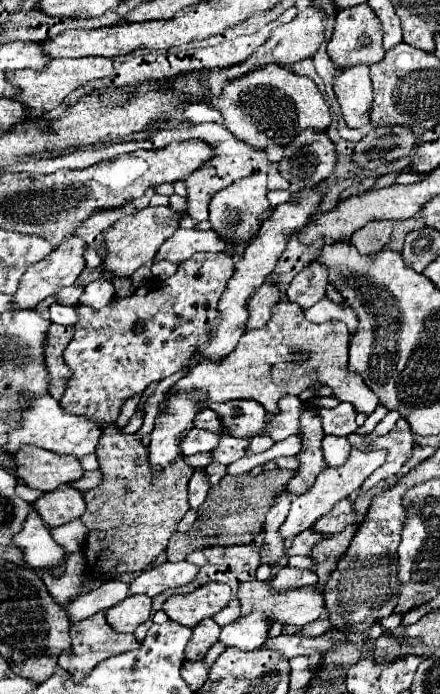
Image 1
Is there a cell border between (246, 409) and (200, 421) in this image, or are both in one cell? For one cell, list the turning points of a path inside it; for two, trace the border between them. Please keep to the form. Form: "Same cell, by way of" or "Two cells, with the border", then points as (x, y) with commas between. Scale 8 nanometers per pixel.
Two cells, with the border (208, 407), (211, 410), (214, 410), (219, 415), (219, 418), (221, 419), (224, 428), (224, 433)

